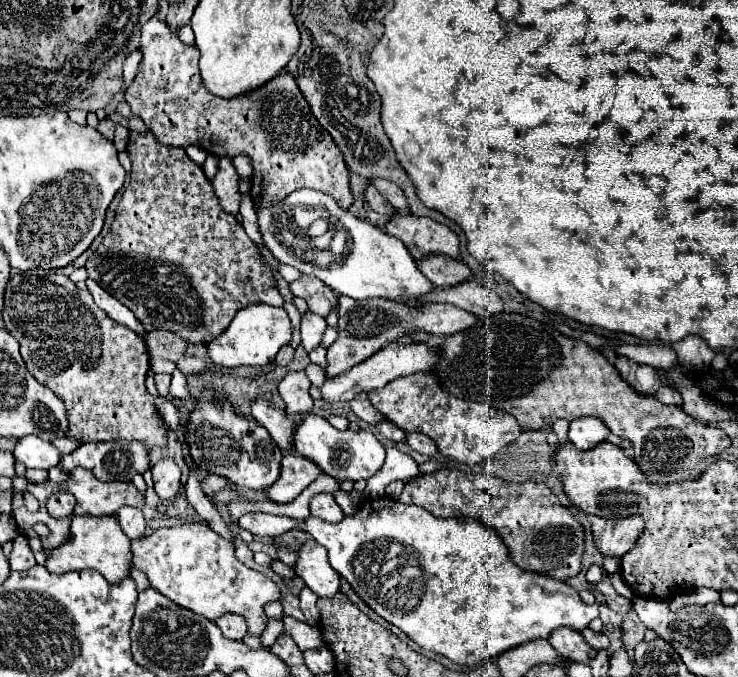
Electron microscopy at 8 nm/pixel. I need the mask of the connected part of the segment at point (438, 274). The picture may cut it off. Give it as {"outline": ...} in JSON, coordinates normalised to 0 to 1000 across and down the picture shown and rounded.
{"outline":[[[580,380],[580,386],[566,386],[566,397],[591,424],[615,424],[640,409],[626,386],[612,386],[610,380]]]}

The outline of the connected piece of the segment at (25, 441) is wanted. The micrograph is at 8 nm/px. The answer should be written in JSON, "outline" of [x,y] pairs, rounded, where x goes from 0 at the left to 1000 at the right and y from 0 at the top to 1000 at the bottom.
{"outline":[[[30,645],[24,654],[22,654],[22,663],[19,663],[19,675],[33,684],[35,690],[46,690],[46,693],[60,693],[65,696],[68,690],[76,690],[81,684],[81,669],[79,663],[65,654],[65,651],[57,651],[54,645]]]}

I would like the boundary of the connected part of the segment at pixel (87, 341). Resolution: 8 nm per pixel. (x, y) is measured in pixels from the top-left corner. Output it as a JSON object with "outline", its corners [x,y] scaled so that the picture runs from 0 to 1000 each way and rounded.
{"outline":[[[38,400],[24,403],[11,415],[3,459],[5,483],[27,507],[30,530],[38,548],[81,586],[92,604],[95,637],[92,645],[108,651],[192,651],[201,663],[225,657],[225,634],[217,625],[209,589],[201,583],[195,560],[201,548],[198,507],[179,486],[152,474],[125,442],[122,430],[108,430],[89,406],[73,400]]]}

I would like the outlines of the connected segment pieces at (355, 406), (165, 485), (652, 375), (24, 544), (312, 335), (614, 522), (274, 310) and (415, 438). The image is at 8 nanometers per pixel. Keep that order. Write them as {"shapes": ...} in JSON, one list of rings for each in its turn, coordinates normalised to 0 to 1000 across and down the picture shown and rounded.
{"shapes":[[[[482,583],[477,592],[474,592],[474,601],[477,601],[477,607],[480,607],[480,613],[485,616],[485,619],[491,619],[491,622],[496,622],[499,628],[512,628],[512,622],[518,625],[520,622],[520,616],[504,601],[504,595],[501,595],[501,589],[499,589],[499,583]]],[[[220,678],[206,690],[206,705],[209,705],[209,725],[214,734],[230,737],[241,728],[244,722],[244,693],[233,678]]],[[[835,527],[832,542],[837,545],[840,557],[846,557],[846,563],[851,563],[851,569],[867,583],[889,583],[889,578],[894,575],[889,545],[878,539],[864,539],[848,527]]],[[[24,790],[19,796],[19,808],[14,817],[14,840],[16,843],[38,843],[49,835],[46,817],[38,808],[38,796],[33,790]]],[[[420,458],[409,470],[409,513],[415,516],[415,521],[420,521],[423,516],[428,516],[428,510],[436,501],[436,492],[442,486],[442,471],[424,464]]],[[[799,764],[799,781],[802,793],[810,805],[810,814],[824,823],[846,823],[854,811],[862,808],[864,793],[870,790],[873,770],[867,764],[851,764],[851,767],[813,767]]],[[[336,451],[314,471],[309,489],[304,489],[293,504],[282,507],[282,524],[293,539],[344,539],[360,542],[371,533],[379,513],[390,510],[396,501],[393,471],[382,453],[366,451]]],[[[550,640],[550,654],[553,654],[561,666],[566,666],[566,669],[572,669],[572,672],[580,672],[580,675],[593,672],[591,654],[588,654],[583,645],[575,645],[575,643],[569,643],[569,640]]]]}

